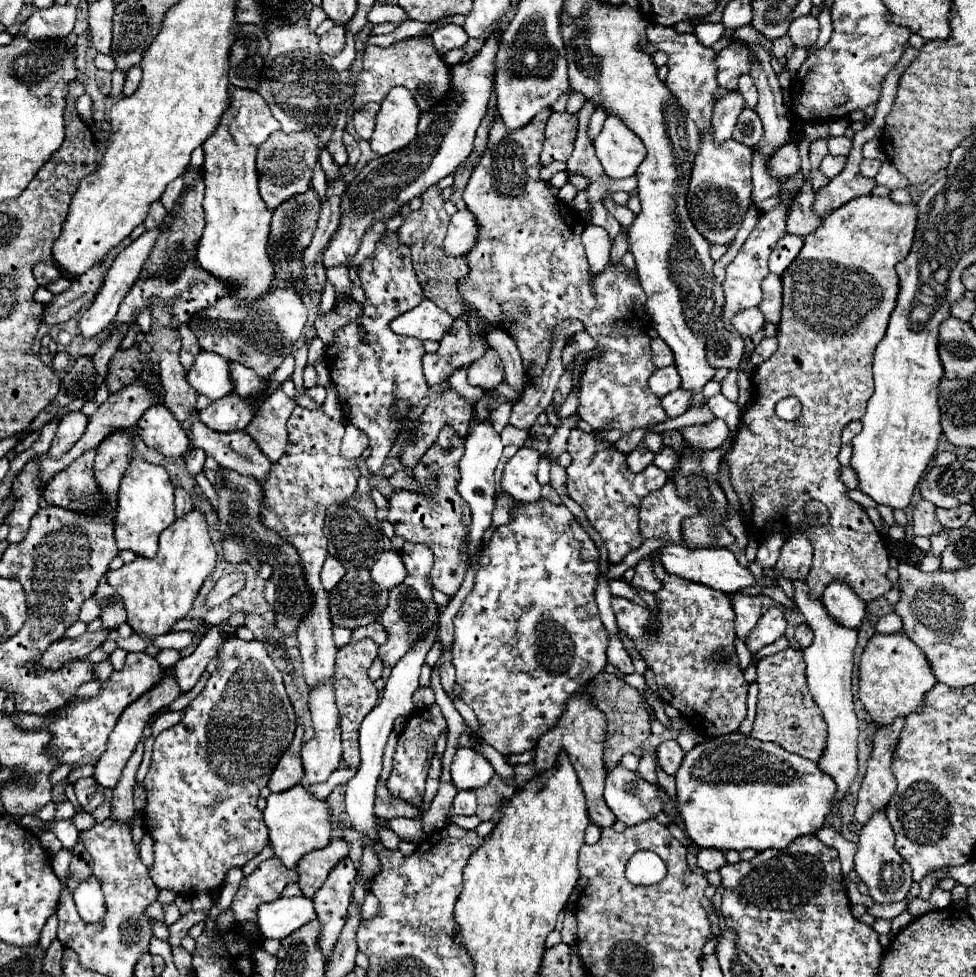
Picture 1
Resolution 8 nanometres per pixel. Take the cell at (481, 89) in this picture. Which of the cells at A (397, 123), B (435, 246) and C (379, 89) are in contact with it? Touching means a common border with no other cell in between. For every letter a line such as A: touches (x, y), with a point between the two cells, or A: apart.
A: touches (407, 143)
B: touches (426, 189)
C: touches (447, 95)

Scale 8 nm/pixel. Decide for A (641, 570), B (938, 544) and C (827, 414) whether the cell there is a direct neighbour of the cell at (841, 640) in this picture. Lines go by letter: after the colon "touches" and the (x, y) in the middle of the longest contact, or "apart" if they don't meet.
A: apart
B: apart
C: touches (808, 594)

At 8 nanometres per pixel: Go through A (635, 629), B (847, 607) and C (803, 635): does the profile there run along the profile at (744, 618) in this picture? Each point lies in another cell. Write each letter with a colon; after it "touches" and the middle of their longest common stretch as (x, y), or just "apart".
A: touches (734, 613)
B: apart
C: apart

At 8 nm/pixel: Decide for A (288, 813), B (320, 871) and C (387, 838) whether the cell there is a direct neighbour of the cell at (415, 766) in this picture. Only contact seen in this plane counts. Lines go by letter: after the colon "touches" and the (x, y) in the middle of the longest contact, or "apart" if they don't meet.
A: apart
B: apart
C: apart

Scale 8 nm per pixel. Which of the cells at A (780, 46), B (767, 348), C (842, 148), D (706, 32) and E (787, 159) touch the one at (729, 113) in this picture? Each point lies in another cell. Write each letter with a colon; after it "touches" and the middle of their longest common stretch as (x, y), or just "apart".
A: apart
B: apart
C: apart
D: apart
E: apart

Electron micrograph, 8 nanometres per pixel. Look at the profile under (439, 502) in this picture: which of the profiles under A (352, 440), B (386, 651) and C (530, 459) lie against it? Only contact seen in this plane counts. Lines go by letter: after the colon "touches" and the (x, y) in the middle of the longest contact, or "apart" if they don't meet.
A: apart
B: touches (433, 558)
C: apart

